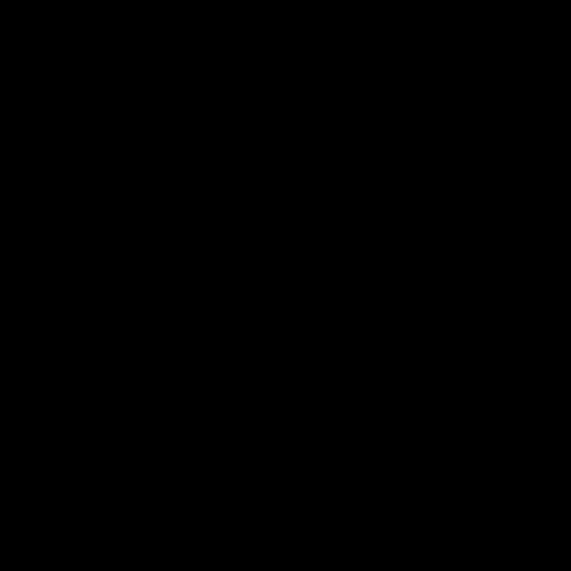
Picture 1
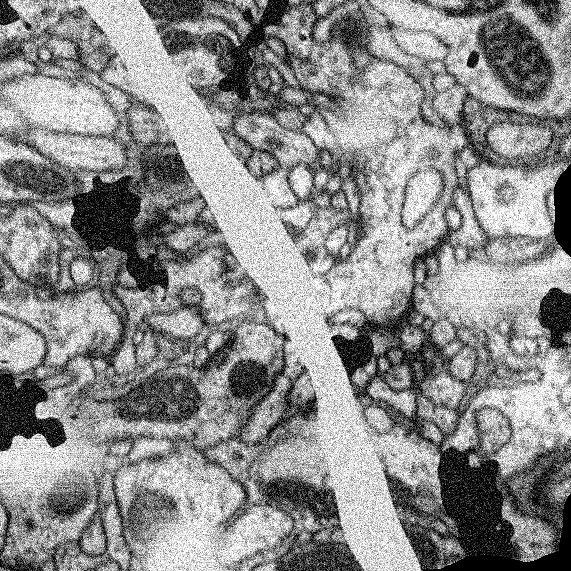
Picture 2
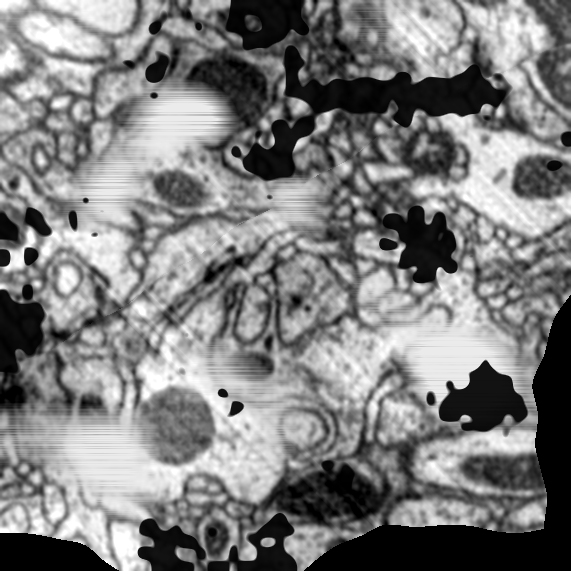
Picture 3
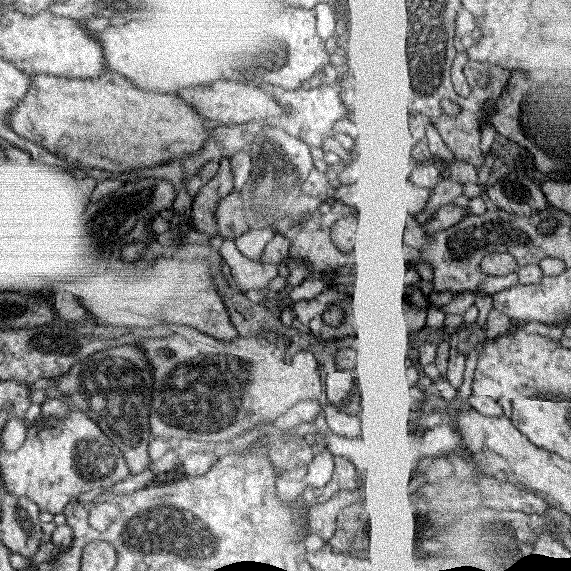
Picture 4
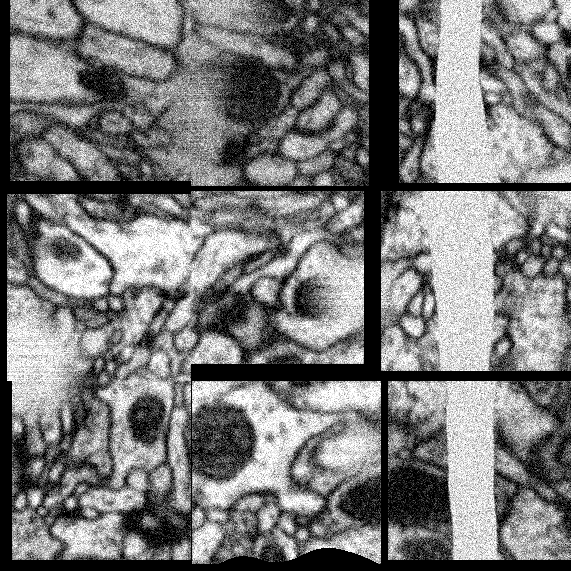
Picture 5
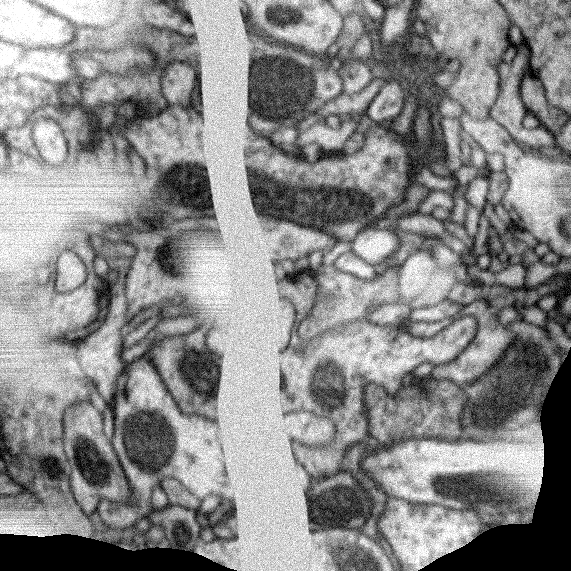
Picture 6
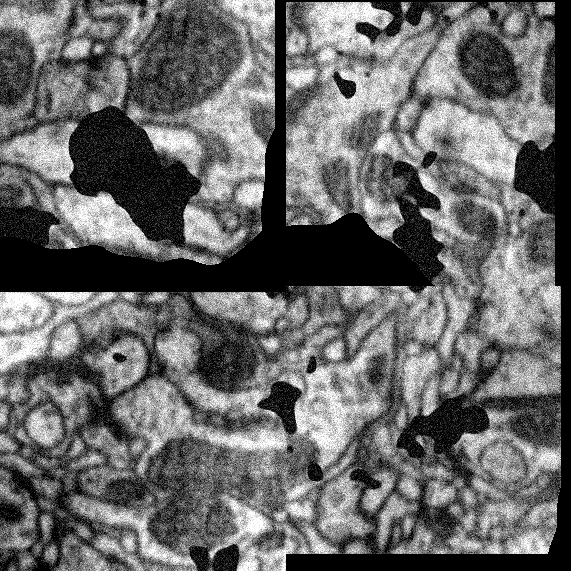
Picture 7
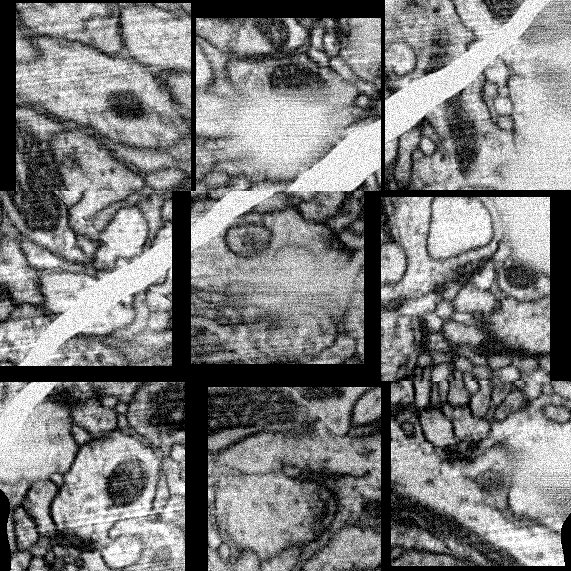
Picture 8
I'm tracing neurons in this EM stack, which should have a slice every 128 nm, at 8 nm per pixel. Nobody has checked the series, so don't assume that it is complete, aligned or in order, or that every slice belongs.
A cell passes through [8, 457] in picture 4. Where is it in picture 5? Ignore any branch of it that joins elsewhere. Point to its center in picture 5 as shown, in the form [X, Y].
[141, 400]

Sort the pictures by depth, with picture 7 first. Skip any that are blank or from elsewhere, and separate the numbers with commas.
7, 6, 3, 5, 2, 8, 4

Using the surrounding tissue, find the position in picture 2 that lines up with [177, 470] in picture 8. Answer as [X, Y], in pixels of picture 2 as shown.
[110, 483]

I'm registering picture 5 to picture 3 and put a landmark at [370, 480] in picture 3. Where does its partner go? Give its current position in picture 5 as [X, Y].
[425, 472]

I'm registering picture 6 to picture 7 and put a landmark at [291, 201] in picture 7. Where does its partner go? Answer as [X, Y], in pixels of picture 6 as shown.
[15, 486]

